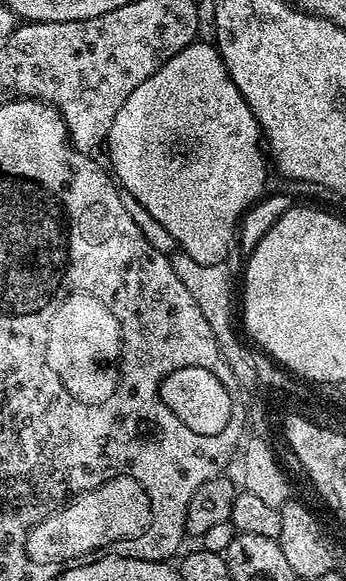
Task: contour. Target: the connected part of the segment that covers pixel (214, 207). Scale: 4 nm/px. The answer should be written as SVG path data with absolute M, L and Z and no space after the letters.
M197 41L186 49L182 49L177 55L170 57L170 61L162 64L149 79L142 81L142 85L138 85L138 89L134 89L134 93L130 93L130 97L126 97L126 105L122 105L122 109L118 109L118 117L114 117L114 125L110 125L106 144L107 151L108 159L112 162L111 174L118 180L119 186L125 192L136 197L150 211L151 216L173 237L179 250L194 257L194 261L202 261L202 265L223 263L229 258L228 250L230 252L233 250L241 215L265 194L264 186L268 183L269 160L266 158L266 147L262 142L262 132L258 121L254 117L250 105L246 105L242 93L238 93L238 85L234 85L220 52L211 42Z

